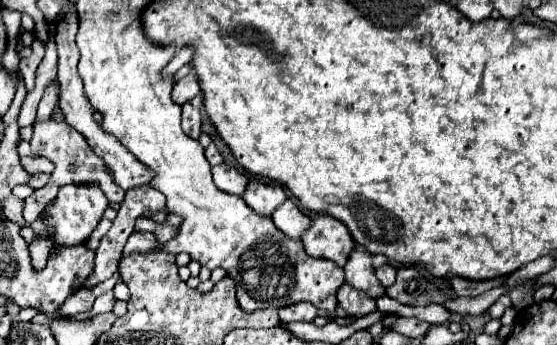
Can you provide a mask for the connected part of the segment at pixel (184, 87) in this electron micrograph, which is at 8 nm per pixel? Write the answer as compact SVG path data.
M190 72L188 76L184 76L182 80L176 82L174 90L172 90L172 100L176 100L178 104L190 102L194 96L200 94L200 86L198 86L198 78Z

